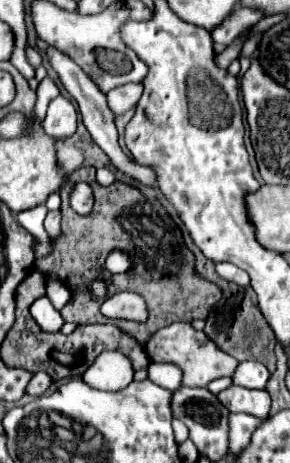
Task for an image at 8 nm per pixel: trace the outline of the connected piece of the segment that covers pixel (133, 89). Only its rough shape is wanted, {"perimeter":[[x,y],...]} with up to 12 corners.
{"perimeter":[[142,83],[108,91],[108,105],[116,115],[136,107]]}

